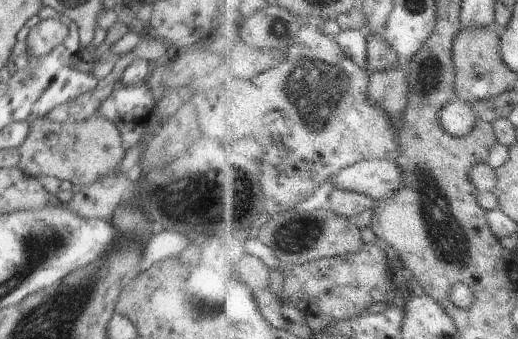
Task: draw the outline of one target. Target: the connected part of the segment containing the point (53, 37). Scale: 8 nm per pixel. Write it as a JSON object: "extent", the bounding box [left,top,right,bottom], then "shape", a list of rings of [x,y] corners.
{"extent":[28,19,68,58],"shape":[[[61,19],[41,20],[28,33],[28,52],[36,58],[49,55],[56,46],[65,42],[68,32],[68,25]]]}

